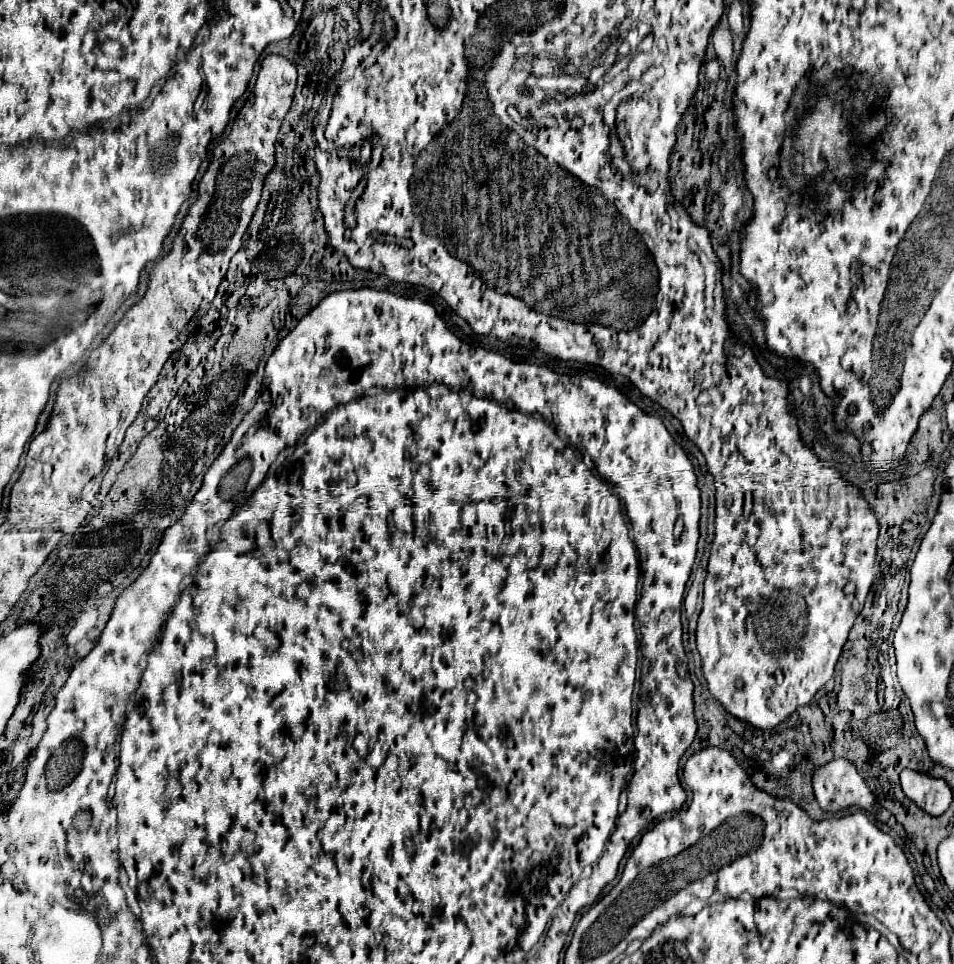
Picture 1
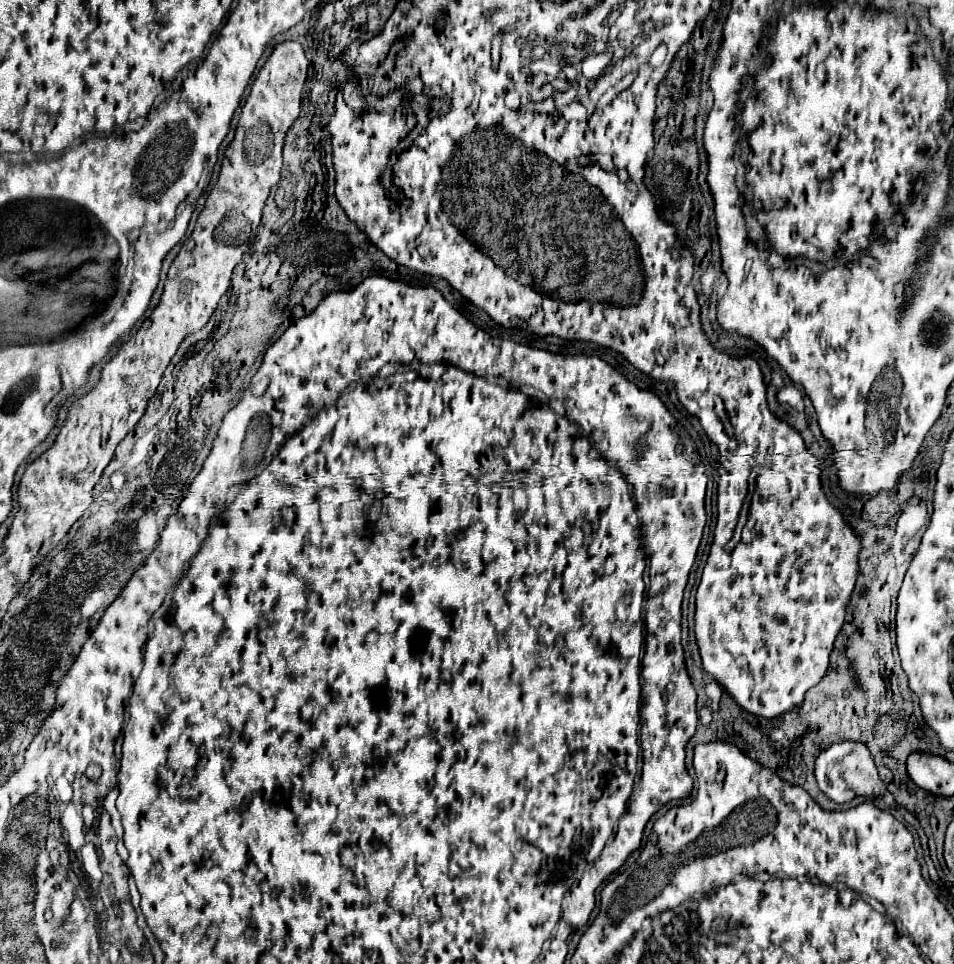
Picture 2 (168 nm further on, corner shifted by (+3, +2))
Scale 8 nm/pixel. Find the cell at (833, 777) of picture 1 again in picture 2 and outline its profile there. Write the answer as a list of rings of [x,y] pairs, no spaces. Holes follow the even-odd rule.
[[[843,741],[823,749],[815,761],[815,779],[825,797],[829,797],[835,803],[847,803],[855,797],[877,799],[887,793],[887,787],[877,775],[877,767],[873,765],[867,745],[857,741]]]

